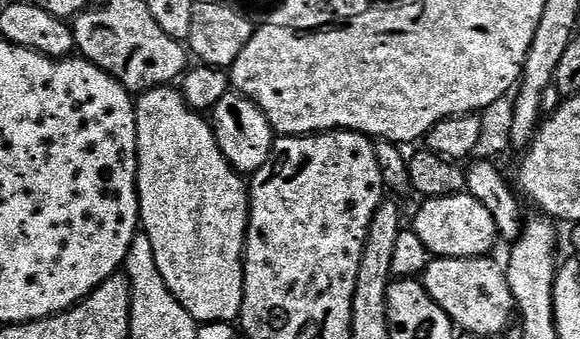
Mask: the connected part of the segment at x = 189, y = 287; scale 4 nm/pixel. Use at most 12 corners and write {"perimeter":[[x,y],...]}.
{"perimeter":[[137,95],[138,217],[195,322],[242,313],[248,182]]}

